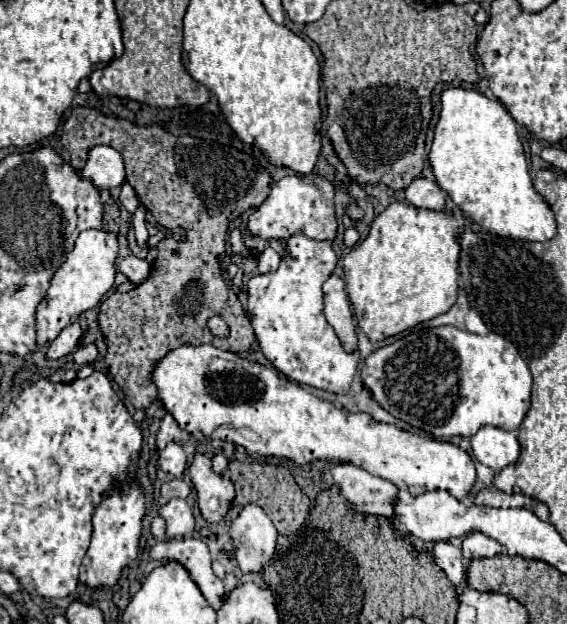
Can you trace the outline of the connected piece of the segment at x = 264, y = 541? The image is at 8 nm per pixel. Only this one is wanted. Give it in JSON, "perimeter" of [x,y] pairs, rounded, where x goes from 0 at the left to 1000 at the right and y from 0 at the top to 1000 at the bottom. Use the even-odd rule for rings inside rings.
{"perimeter":[[[437,808],[423,817],[423,846],[437,853],[437,894],[416,894],[430,920],[462,917],[483,894],[490,853],[462,814]]]}

